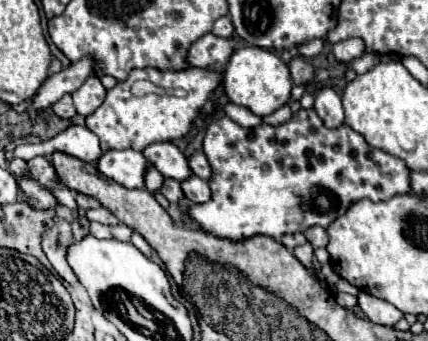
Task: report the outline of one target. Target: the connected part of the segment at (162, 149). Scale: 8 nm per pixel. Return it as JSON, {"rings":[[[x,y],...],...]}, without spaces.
{"rings":[[[157,142],[151,144],[143,150],[143,154],[149,158],[149,162],[165,176],[165,178],[173,178],[173,180],[187,180],[187,176],[191,176],[191,168],[187,164],[187,158],[183,156],[183,152],[171,144],[171,142]]]}

